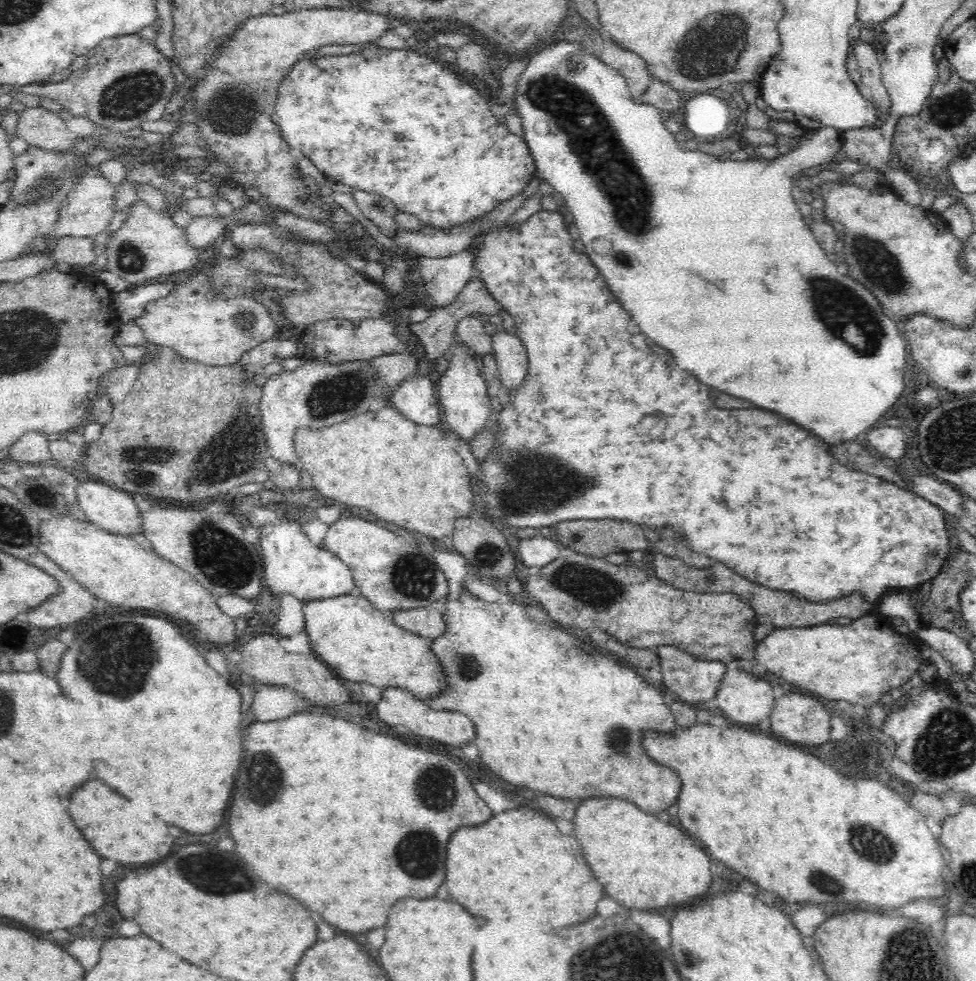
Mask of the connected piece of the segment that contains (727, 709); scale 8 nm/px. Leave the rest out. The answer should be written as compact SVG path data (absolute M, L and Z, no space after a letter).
M740 669L726 671L716 694L717 712L731 723L760 724L770 718L774 706L772 686Z

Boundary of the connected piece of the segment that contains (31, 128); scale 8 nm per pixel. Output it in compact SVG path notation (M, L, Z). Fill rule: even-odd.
M40 106L20 108L15 136L24 139L29 146L62 151L74 148L78 137L58 113Z

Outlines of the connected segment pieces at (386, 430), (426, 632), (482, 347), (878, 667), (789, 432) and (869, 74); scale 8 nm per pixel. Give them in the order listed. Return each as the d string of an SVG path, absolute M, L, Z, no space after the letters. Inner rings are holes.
M391 405L379 406L378 412L366 412L366 414L360 414L360 416L354 416L342 424L334 424L332 428L320 428L318 432L312 430L312 428L300 428L294 434L295 451L300 459L302 470L306 471L312 477L314 486L318 488L320 494L324 494L326 498L332 498L340 502L341 506L358 506L358 508L366 508L370 510L376 518L380 520L386 520L386 522L392 522L392 524L398 524L406 530L416 530L420 534L426 534L430 538L444 538L444 536L453 536L455 522L457 518L464 516L470 516L474 511L474 492L470 487L470 476L468 474L467 466L464 464L464 459L460 456L460 453L455 449L455 441L453 437L450 437L447 430L442 426L418 426L411 420L404 418L399 413L397 408Z
M440 607L406 608L391 613L391 618L399 627L418 636L434 640L446 630L446 621Z
M468 315L458 322L455 330L456 339L470 347L478 357L493 353L493 335L486 333L484 323L484 317Z
M862 616L850 626L775 628L772 634L758 641L755 660L784 682L816 698L846 700L867 708L916 674L923 663L918 652L918 644L912 636L902 635L888 626L882 628L877 616ZM874 622L878 622L878 626Z
M541 210L541 212L538 212L535 216L532 216L529 220L521 223L516 228L500 226L490 229L491 230L486 235L478 236L474 240L474 243L470 245L470 247L476 249L474 266L479 273L476 278L484 282L484 285L486 285L486 288L490 291L492 297L498 301L498 305L502 307L502 310L509 312L513 317L516 335L522 342L524 342L524 346L526 346L526 350L528 350L528 374L526 374L522 386L520 386L516 392L510 394L508 404L503 407L497 416L494 416L491 427L493 427L495 431L495 441L488 456L480 462L479 472L481 472L481 476L483 476L483 484L485 484L486 488L483 498L484 504L486 504L487 514L490 514L489 519L492 521L501 521L506 525L514 526L514 528L516 528L516 526L520 526L520 528L524 528L524 526L552 526L552 524L564 522L564 520L596 520L601 518L629 520L632 523L649 526L651 529L654 529L657 526L672 526L672 528L676 530L676 533L679 535L682 534L683 540L696 554L703 554L715 561L723 562L736 574L748 578L748 580L752 580L752 582L758 582L758 584L762 586L768 586L768 588L774 588L774 590L786 590L786 592L794 592L794 590L796 590L796 594L794 594L796 598L802 598L812 602L828 602L828 600L838 600L840 596L848 596L849 594L852 594L852 592L862 592L866 602L876 604L886 592L896 590L896 588L905 588L906 590L910 589L914 591L923 582L932 580L932 578L940 572L942 564L946 562L946 558L948 558L948 554L950 553L950 536L948 536L948 532L946 531L944 511L940 507L932 504L924 497L916 495L911 490L903 490L903 488L900 488L892 481L886 482L886 480L876 478L876 476L870 476L870 474L866 474L866 472L854 472L854 470L850 470L850 468L838 464L838 462L834 460L834 456L828 452L826 444L824 444L820 438L816 438L816 436L812 436L810 432L798 428L796 424L790 424L786 418L780 418L780 416L774 414L774 412L768 412L768 410L722 410L722 408L716 408L716 406L712 404L712 400L710 400L708 386L702 384L702 382L698 382L690 372L681 372L682 369L684 370L686 368L682 368L682 364L678 364L678 360L674 360L674 356L672 356L670 350L668 350L668 352L672 358L671 363L668 363L668 360L664 360L662 356L654 354L654 352L648 348L648 344L646 344L646 338L648 338L648 336L646 336L642 330L641 332L638 330L638 326L636 326L636 322L632 320L632 316L630 316L630 314L618 304L618 300L612 296L612 292L608 290L606 282L604 282L604 280L594 280L594 278L598 276L598 270L592 266L590 258L588 258L586 254L572 254L572 252L574 252L574 240L570 238L568 228L566 228L566 222L564 222L564 218L562 218L560 212ZM660 420L664 422L664 430L662 430L660 438L650 438L650 430L656 428L656 424L660 424Z
M858 39L852 43L852 54L856 58L862 73L860 90L862 90L862 94L870 96L870 101L874 103L876 112L880 116L881 124L886 121L891 113L891 98L884 86L880 61L873 45L873 43L866 43L866 41Z

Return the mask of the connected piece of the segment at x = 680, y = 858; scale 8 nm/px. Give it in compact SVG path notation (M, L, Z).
M608 796L588 798L582 804L577 802L572 822L592 874L604 892L626 908L680 906L706 894L712 884L708 854L687 833L644 812L633 802Z

